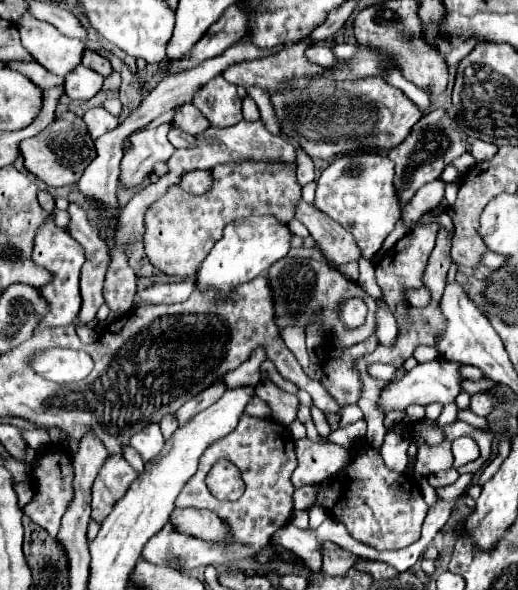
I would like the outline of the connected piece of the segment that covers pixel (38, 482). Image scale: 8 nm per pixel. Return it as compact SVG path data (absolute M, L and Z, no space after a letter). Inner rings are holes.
M47 451L39 459L39 465L31 471L33 483L35 483L35 495L33 501L23 509L25 515L29 515L37 525L41 525L49 535L57 535L61 517L67 509L67 503L71 501L71 457L61 451Z

